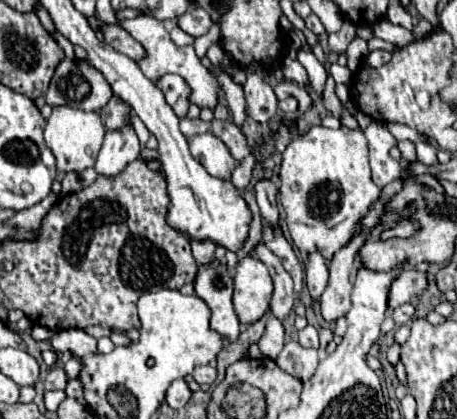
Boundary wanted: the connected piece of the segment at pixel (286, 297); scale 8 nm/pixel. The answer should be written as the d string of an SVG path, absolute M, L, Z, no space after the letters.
M259 245L255 249L255 255L259 261L263 261L271 273L275 291L273 291L273 299L271 299L271 313L277 319L285 319L291 311L293 311L293 303L295 303L295 295L293 295L293 279L289 279L289 273L281 267L281 261L277 259L277 255L273 255L265 245Z

